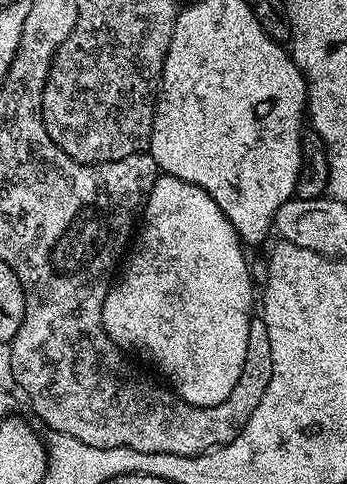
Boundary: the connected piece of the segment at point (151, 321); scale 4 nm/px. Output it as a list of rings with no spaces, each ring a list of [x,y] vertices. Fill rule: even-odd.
[[[165,173],[159,174],[158,179],[152,185],[152,193],[146,198],[144,219],[145,215],[146,224],[143,225],[142,232],[140,232],[141,227],[137,232],[137,235],[139,234],[138,244],[135,247],[133,244],[129,248],[128,254],[121,264],[120,274],[111,282],[110,291],[104,297],[102,306],[104,329],[108,333],[108,337],[112,337],[114,344],[122,348],[123,352],[147,359],[167,379],[163,380],[169,384],[174,394],[185,403],[190,403],[194,407],[215,407],[225,401],[228,393],[232,393],[232,389],[236,389],[236,381],[240,381],[240,369],[244,369],[244,357],[248,353],[248,329],[256,311],[256,302],[252,297],[252,267],[246,264],[246,255],[242,252],[244,244],[238,238],[236,229],[228,221],[228,217],[224,217],[220,205],[216,205],[216,201],[212,201],[212,197],[208,193],[204,193],[204,189],[200,189],[188,181],[180,181],[180,177],[172,177]]]

